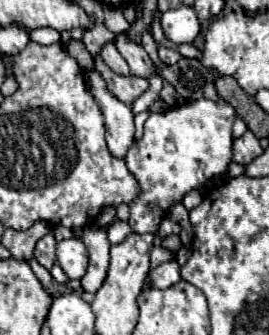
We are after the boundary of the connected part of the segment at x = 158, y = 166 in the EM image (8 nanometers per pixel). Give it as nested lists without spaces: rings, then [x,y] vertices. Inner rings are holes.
[[[196,99],[168,111],[150,113],[144,123],[144,137],[136,141],[126,165],[140,183],[140,195],[130,205],[130,225],[134,233],[156,233],[168,207],[192,189],[202,189],[216,175],[226,173],[232,161],[232,123],[236,111],[226,101]]]

